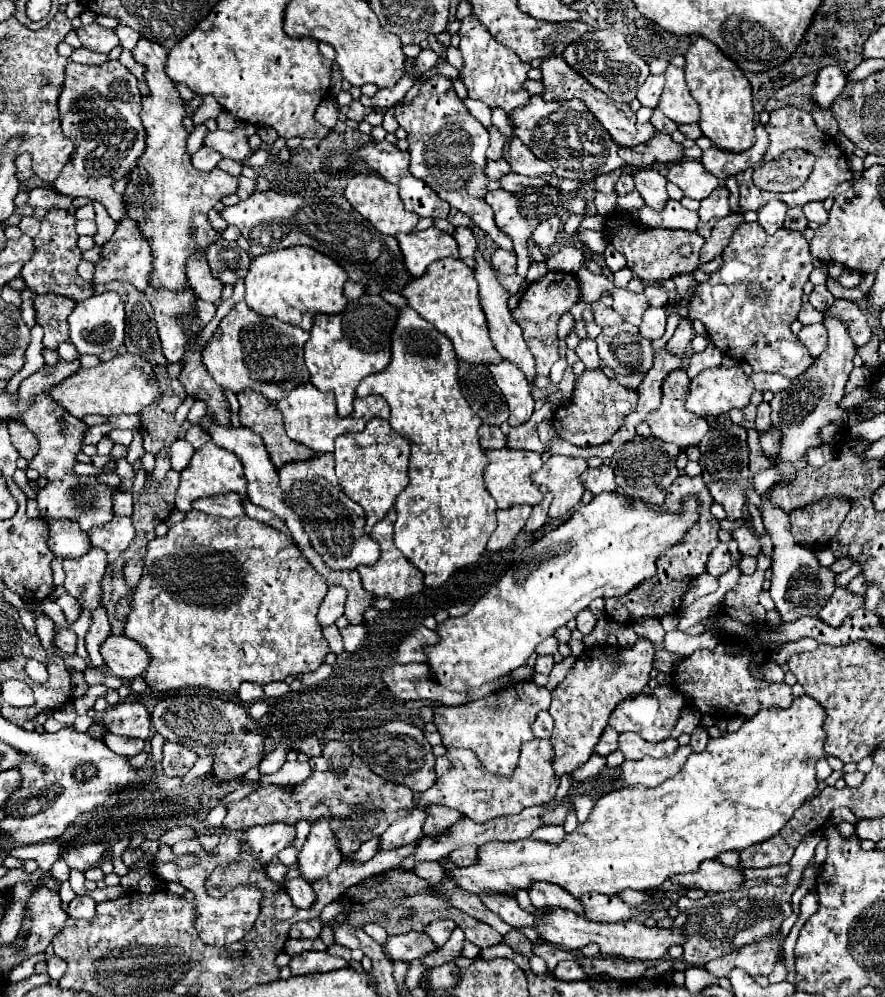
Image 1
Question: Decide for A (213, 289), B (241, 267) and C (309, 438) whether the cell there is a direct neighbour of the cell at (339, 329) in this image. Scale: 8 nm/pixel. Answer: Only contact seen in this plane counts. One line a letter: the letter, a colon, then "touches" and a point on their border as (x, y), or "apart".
A: apart
B: apart
C: touches (334, 399)

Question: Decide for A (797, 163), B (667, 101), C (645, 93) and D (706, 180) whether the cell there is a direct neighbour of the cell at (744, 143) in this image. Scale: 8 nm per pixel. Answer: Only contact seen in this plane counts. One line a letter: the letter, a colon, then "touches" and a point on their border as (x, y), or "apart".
A: apart
B: touches (691, 94)
C: apart
D: apart

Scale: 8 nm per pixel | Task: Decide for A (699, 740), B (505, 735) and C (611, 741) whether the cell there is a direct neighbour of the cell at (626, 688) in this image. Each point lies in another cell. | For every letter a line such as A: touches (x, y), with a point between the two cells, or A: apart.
A: apart
B: touches (551, 700)
C: touches (599, 738)

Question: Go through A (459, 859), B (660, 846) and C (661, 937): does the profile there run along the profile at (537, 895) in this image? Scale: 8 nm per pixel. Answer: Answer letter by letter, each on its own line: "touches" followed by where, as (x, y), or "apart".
A: apart
B: touches (557, 886)
C: touches (564, 909)

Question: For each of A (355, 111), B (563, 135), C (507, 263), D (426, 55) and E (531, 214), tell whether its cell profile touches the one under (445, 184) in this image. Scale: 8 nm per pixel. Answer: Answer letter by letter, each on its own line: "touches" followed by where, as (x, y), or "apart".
A: apart
B: touches (488, 143)
C: touches (506, 250)
D: touches (413, 68)
E: touches (496, 224)

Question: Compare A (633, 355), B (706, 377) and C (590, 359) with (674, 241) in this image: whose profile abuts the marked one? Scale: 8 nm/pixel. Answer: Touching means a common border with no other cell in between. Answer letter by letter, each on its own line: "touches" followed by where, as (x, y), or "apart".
A: apart
B: apart
C: apart

